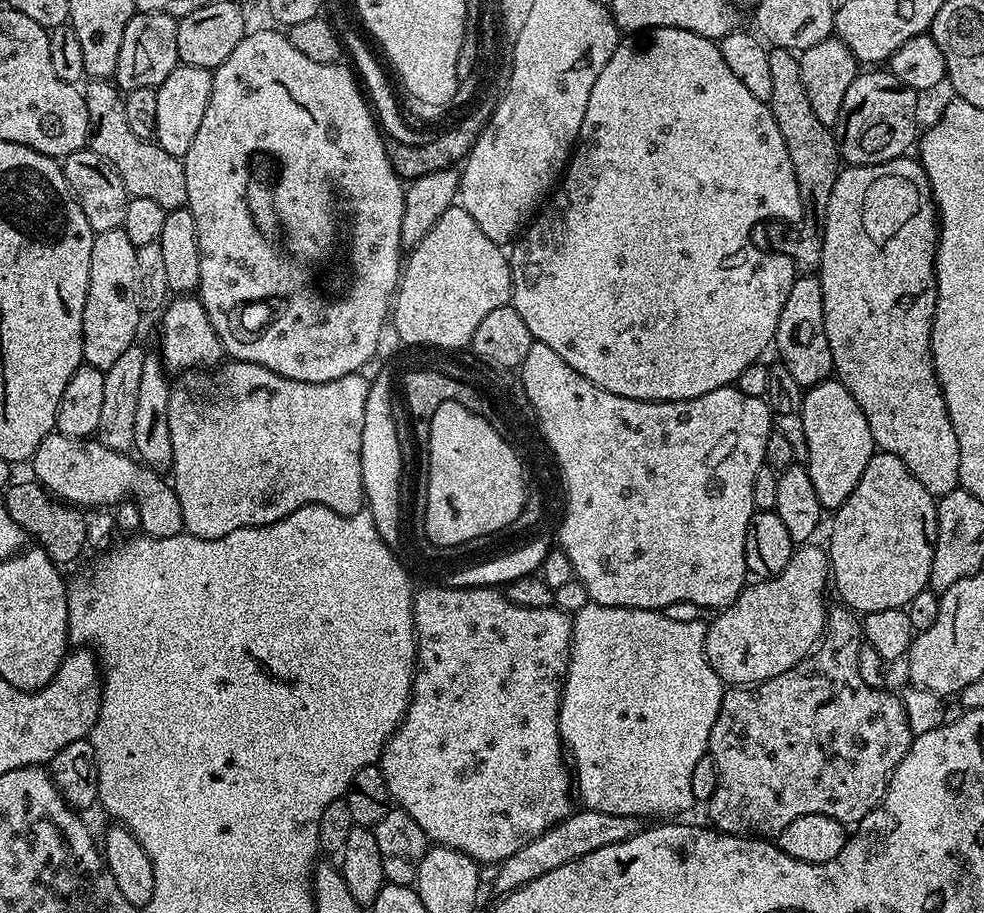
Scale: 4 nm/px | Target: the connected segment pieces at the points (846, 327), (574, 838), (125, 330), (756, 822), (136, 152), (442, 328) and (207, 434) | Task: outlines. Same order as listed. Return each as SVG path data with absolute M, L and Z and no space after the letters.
M901 158L887 160L881 164L858 164L841 167L838 178L834 182L834 190L830 194L830 206L826 206L826 222L824 223L824 245L822 246L822 262L819 277L822 286L822 306L824 307L824 325L826 338L830 342L830 354L835 379L854 394L854 402L862 406L862 414L866 414L866 422L870 422L872 443L881 452L894 454L894 458L902 458L902 462L926 486L933 498L950 494L960 487L960 455L958 454L958 438L954 426L950 426L950 414L946 410L944 392L940 389L940 379L936 377L936 367L932 361L932 323L936 313L936 241L938 239L938 213L936 203L932 200L932 187L924 173L919 159Z
M593 808L573 811L571 816L534 838L534 842L526 842L526 846L522 846L518 854L510 854L510 858L500 863L495 869L497 893L507 894L518 890L526 882L534 882L534 878L542 878L542 874L558 870L558 866L566 866L566 862L574 862L586 854L594 854L594 850L602 850L602 846L626 842L641 828L642 820L639 816L602 814Z
M123 228L95 233L90 250L90 286L86 294L86 306L82 310L82 334L84 335L84 363L95 368L108 369L125 350L137 343L136 331L140 328L142 313L136 297L138 258L136 247L126 238Z
M847 606L829 607L828 618L823 637L818 650L813 651L804 660L799 660L790 670L778 674L769 680L763 680L755 686L732 686L725 691L722 706L718 710L718 718L710 730L708 739L708 752L714 758L714 766L718 766L718 786L714 794L706 801L711 827L730 836L747 836L749 838L775 838L779 836L794 818L802 818L802 814L826 814L845 826L855 826L860 823L870 810L880 804L880 799L886 794L888 780L892 772L906 758L910 750L914 734L910 730L910 722L906 718L903 699L899 695L891 696L888 690L871 688L862 682L862 674L858 674L858 650L864 643L864 630L862 620L857 613Z
M92 78L87 84L88 88L83 89L90 129L87 147L91 148L94 154L101 156L118 173L129 197L151 198L167 213L185 207L188 195L183 159L174 154L166 154L166 150L162 150L160 144L138 138L138 134L130 130L130 125L126 123L124 96L111 79Z
M453 206L443 212L438 218L438 222L434 222L434 226L430 226L430 234L426 234L426 238L422 238L422 242L418 242L411 249L412 252L407 253L406 263L403 265L400 282L394 297L394 303L390 309L390 320L395 325L401 341L405 345L408 344L429 344L434 350L444 350L440 348L458 348L464 350L469 347L474 338L474 330L478 330L478 325L482 323L482 318L486 318L486 314L492 313L494 310L505 307L512 298L512 266L509 257L506 255L505 249L501 245L490 242L490 238L486 238L486 234L482 234L482 229L478 227L478 222L474 222L474 218L470 218L470 214L466 214L466 210L459 206Z
M229 359L215 370L185 372L179 380L180 385L177 383L170 394L170 442L172 443L170 483L175 488L178 502L182 506L184 532L187 535L214 542L223 536L232 535L232 532L239 528L263 528L279 520L286 520L289 514L301 511L307 504L321 504L326 506L329 512L337 512L346 518L355 517L359 513L356 511L359 508L361 511L365 507L360 447L362 446L362 422L366 418L369 381L364 380L359 372L346 374L334 382L315 384L282 378L274 374L274 370L266 370L266 366L261 364Z

